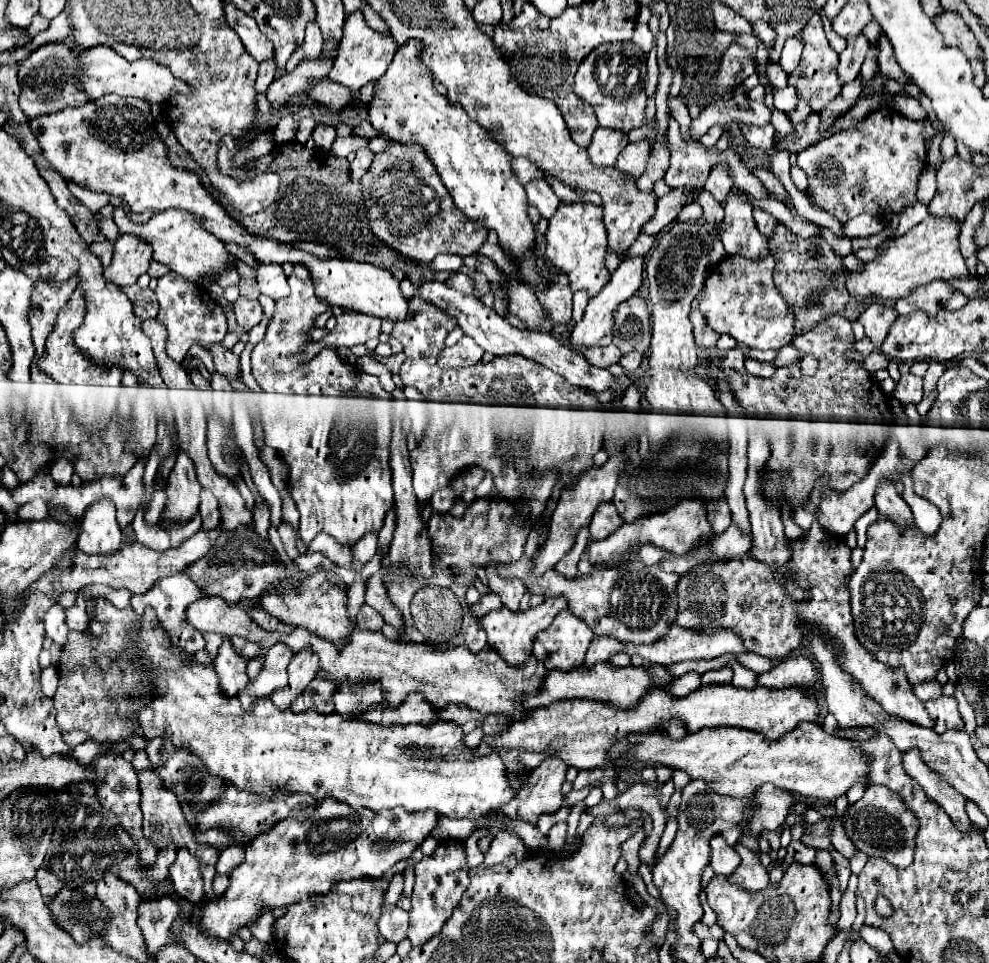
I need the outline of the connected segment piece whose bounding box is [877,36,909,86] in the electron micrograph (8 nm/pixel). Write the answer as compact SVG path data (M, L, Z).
M881 36L877 48L879 48L879 70L881 70L887 78L893 78L893 80L897 80L897 82L903 84L903 86L909 84L909 76L907 76L907 74L901 70L901 66L897 64L897 60L895 60L895 56L893 56L893 48L891 48L887 36Z

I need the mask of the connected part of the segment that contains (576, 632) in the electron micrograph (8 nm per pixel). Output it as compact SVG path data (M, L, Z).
M563 610L559 616L555 616L547 630L539 632L533 646L533 656L549 670L569 672L583 666L591 640L591 628L587 628L587 624L581 620L575 620L571 612Z

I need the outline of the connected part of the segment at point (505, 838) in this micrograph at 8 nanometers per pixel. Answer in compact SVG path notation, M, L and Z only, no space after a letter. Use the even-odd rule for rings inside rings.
M499 830L495 836L493 836L493 842L491 842L491 848L489 852L485 854L485 864L487 866L493 866L493 864L503 864L503 862L509 862L511 856L517 856L519 860L527 858L531 854L531 850L523 844L523 840L515 834L515 832L509 832L509 830Z

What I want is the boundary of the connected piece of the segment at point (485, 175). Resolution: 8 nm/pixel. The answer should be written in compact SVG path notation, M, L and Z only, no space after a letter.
M413 40L411 44L399 48L387 68L387 74L375 84L375 98L369 104L369 122L373 128L381 130L385 138L403 144L419 142L437 166L437 172L451 192L455 206L471 220L485 220L487 228L497 232L499 244L517 256L515 260L525 284L533 292L545 290L549 282L539 276L535 266L535 232L525 212L525 188L511 170L511 156L503 152L503 146L495 144L487 132L471 120L463 108L459 108L459 104L451 104L447 96L435 92L431 80L431 72L427 72L427 66L419 60L419 44Z

